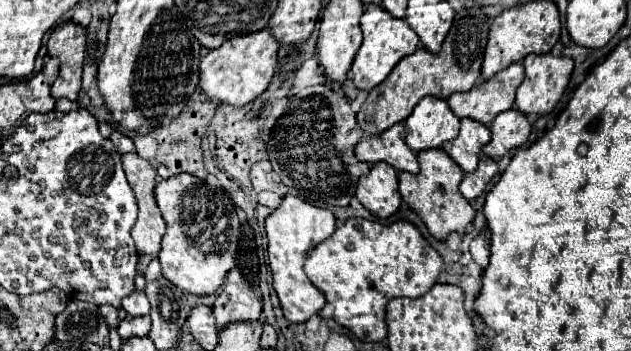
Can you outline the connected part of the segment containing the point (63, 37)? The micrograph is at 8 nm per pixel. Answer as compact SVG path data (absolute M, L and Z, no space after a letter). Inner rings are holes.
M66 21L58 25L48 39L48 55L60 61L60 75L52 85L56 99L66 97L76 101L82 81L82 61L86 49L86 29Z

